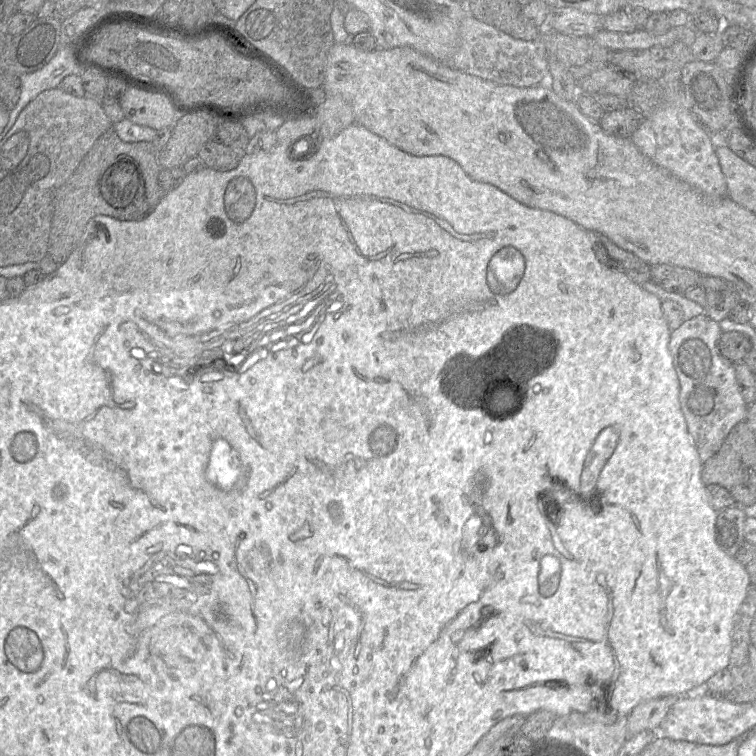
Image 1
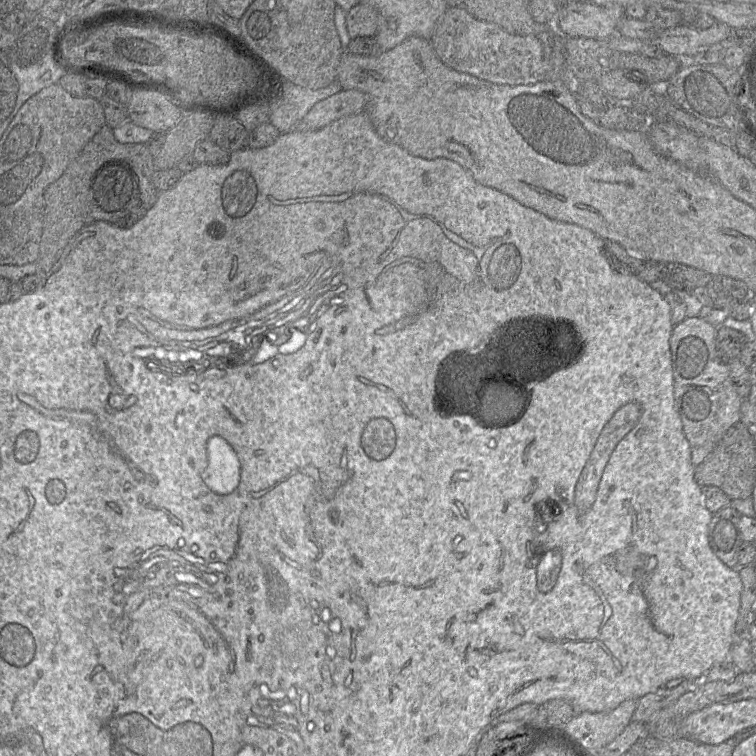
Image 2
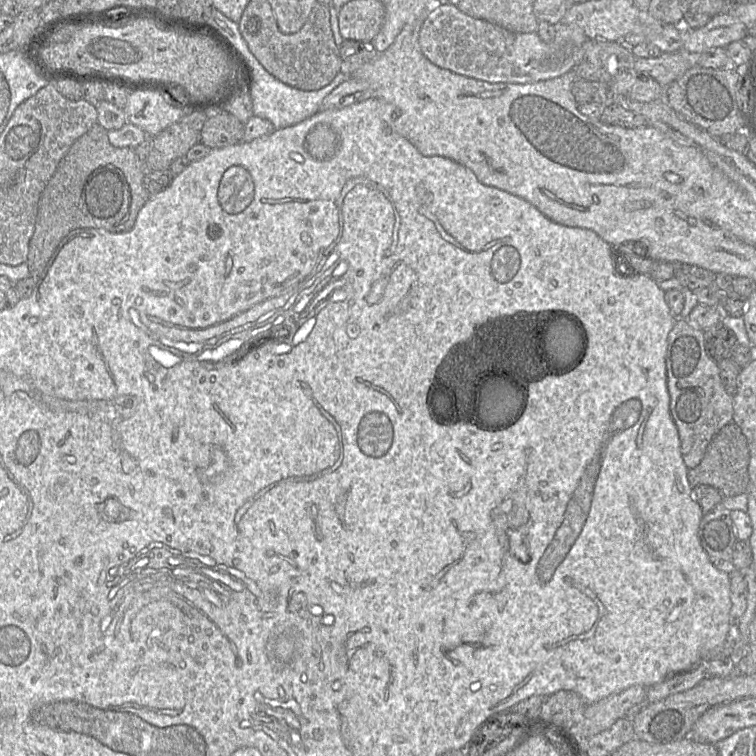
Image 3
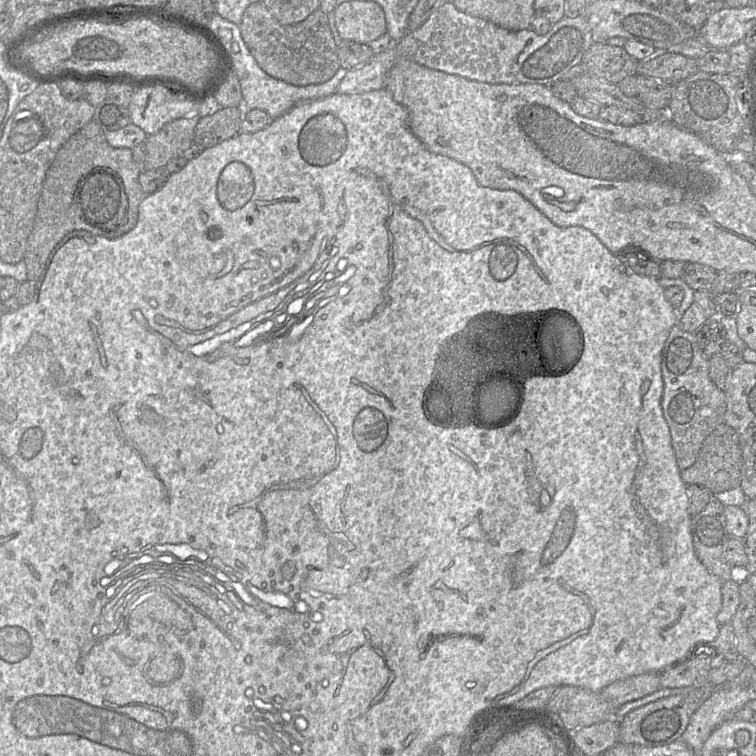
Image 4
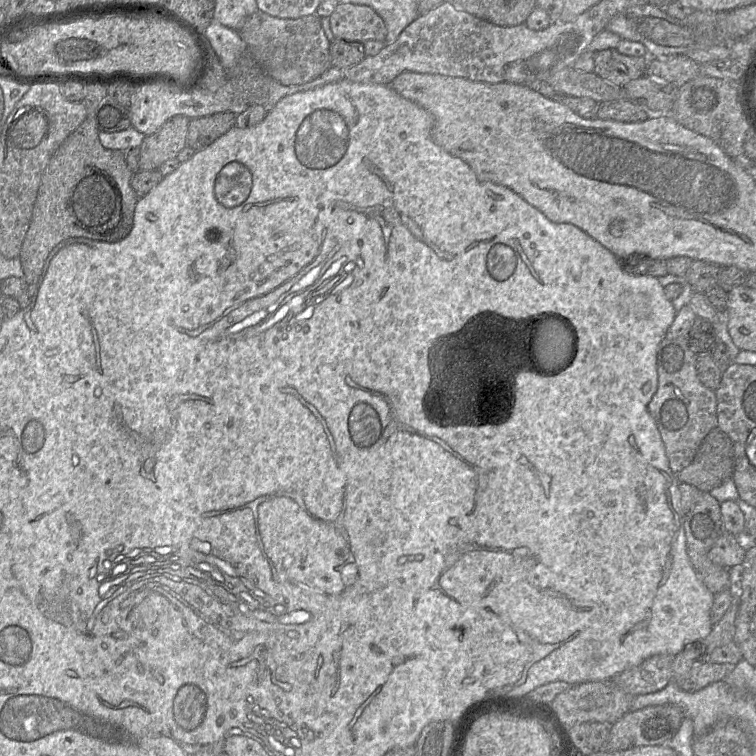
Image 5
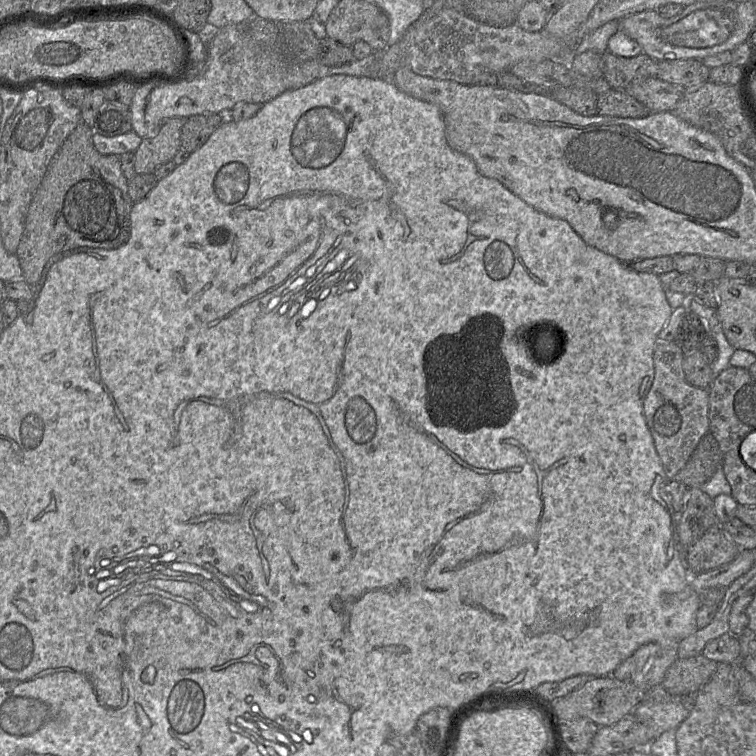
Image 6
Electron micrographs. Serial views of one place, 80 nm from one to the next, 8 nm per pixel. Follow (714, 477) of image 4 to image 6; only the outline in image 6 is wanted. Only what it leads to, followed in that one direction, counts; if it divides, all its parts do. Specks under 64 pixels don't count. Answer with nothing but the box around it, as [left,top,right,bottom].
[674,433,722,488]

